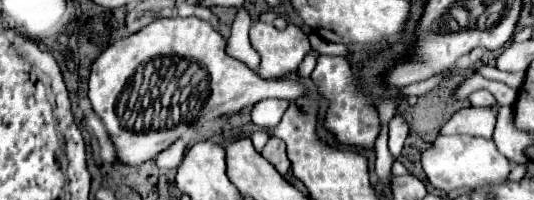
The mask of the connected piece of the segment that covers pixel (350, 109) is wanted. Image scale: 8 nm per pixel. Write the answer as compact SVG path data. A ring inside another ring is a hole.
M319 56L317 66L315 66L315 76L311 76L311 80L317 86L317 92L325 100L329 100L323 128L329 134L333 134L339 144L355 146L355 148L363 148L363 150L373 150L375 140L381 132L381 120L377 114L377 108L371 106L371 102L355 88L353 74L351 74L347 60L343 60L339 56Z

